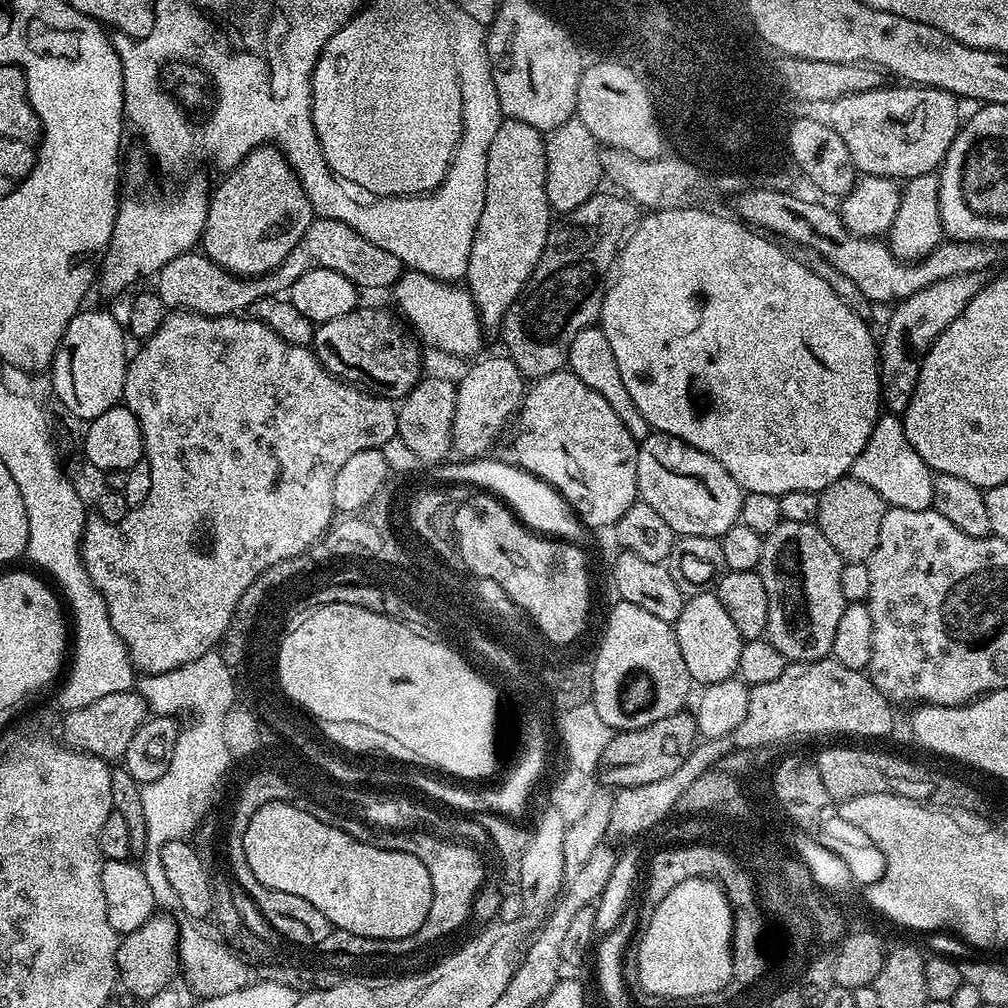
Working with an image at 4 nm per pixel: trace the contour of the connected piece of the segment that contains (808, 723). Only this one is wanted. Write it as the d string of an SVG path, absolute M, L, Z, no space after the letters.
M831 658L789 663L788 668L782 670L782 675L774 678L774 682L751 685L746 718L742 718L742 722L746 719L750 724L764 722L758 710L768 710L768 726L780 726L781 742L790 741L791 736L832 736L835 732L844 736L884 736L892 728L890 701L877 690L874 682L864 672L850 670Z

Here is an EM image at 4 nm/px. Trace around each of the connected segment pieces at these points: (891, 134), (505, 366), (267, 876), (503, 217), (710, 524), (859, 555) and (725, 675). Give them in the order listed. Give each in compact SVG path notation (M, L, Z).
M877 86L831 101L832 128L846 142L857 173L891 176L907 182L915 176L936 172L943 164L962 127L961 101L941 88Z
M506 354L477 359L468 373L459 377L456 384L456 405L452 427L452 452L465 461L484 458L504 432L504 427L513 423L524 403L526 377Z
M270 801L261 806L250 818L249 825L245 829L244 842L246 862L250 862L250 870L258 884L272 888L275 892L298 894L298 898L306 898L306 902L310 902L310 906L315 906L317 910L322 910L322 914L326 914L326 918L331 922L333 928L353 931L354 934L369 936L374 939L398 939L415 934L422 926L422 922L430 910L430 902L432 901L430 874L426 870L426 866L422 862L418 862L418 858L414 858L405 852L391 852L366 845L351 837L350 834L344 833L342 829L327 825L326 822L320 822L314 812L307 813L306 810L298 810L297 808L283 808L282 801Z
M501 119L498 126L498 134L494 134L494 142L490 142L490 154L486 154L486 202L482 202L482 218L478 218L478 230L474 230L474 242L470 246L470 258L468 259L468 275L466 277L466 289L472 296L477 314L480 316L480 325L484 330L490 328L499 329L504 322L506 310L514 306L521 299L520 291L528 288L528 279L534 274L538 262L542 258L542 250L546 246L548 230L554 223L554 213L548 207L546 198L546 150L544 149L545 133L539 132L534 126L526 126L526 122Z
M649 431L648 436L639 441L636 449L636 491L643 503L654 506L658 515L666 521L677 537L711 536L719 538L730 530L740 518L742 489L730 478L730 474L710 454L702 454L694 446L682 442L678 437L665 432Z
M851 474L838 478L838 482L830 482L818 493L818 514L815 525L838 550L840 559L845 562L867 562L878 546L878 534L882 530L882 518L888 512L889 505L878 494L878 490L870 490L866 482L862 482Z
M701 590L689 595L674 627L678 650L682 650L686 670L697 685L707 686L714 682L731 680L737 675L738 654L742 654L745 640L738 634L738 626L734 626L730 614L726 614L726 606L722 606L715 591Z

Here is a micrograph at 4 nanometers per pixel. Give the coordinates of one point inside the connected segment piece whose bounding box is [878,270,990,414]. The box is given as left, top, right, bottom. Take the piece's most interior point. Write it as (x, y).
(915, 323)

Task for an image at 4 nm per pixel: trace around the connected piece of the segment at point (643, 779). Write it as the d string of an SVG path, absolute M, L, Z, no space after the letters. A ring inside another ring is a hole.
M688 710L658 718L658 722L650 722L650 726L642 726L633 732L616 732L602 752L598 776L605 780L605 785L616 790L646 786L646 782L658 782L658 778L674 774L674 770L686 762L697 736L696 721L693 713Z

